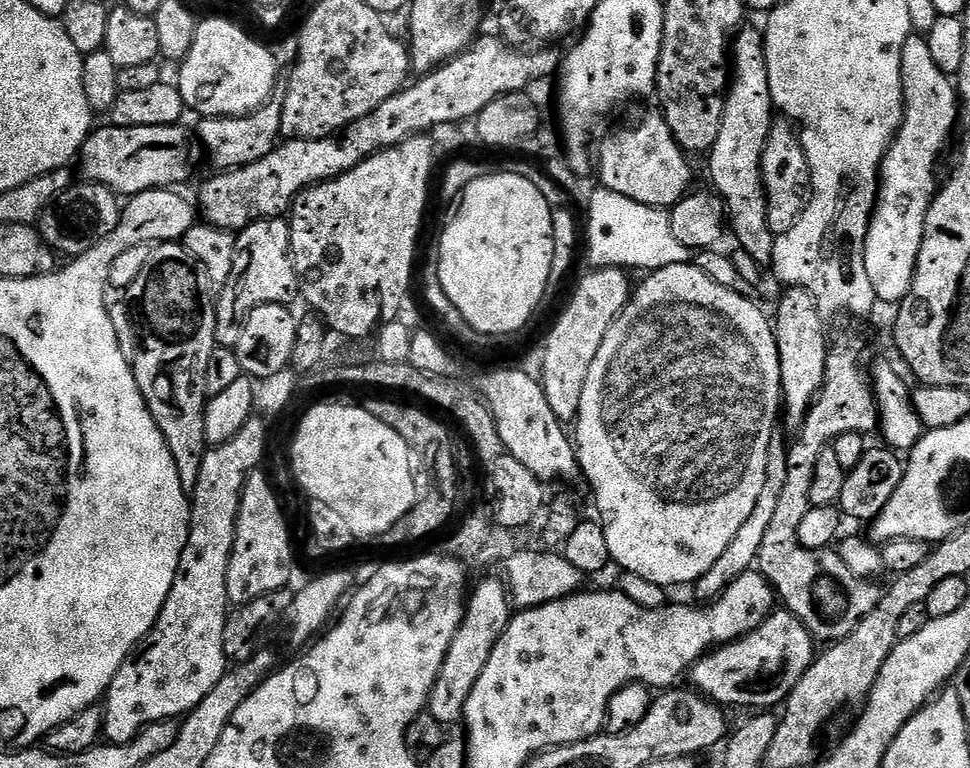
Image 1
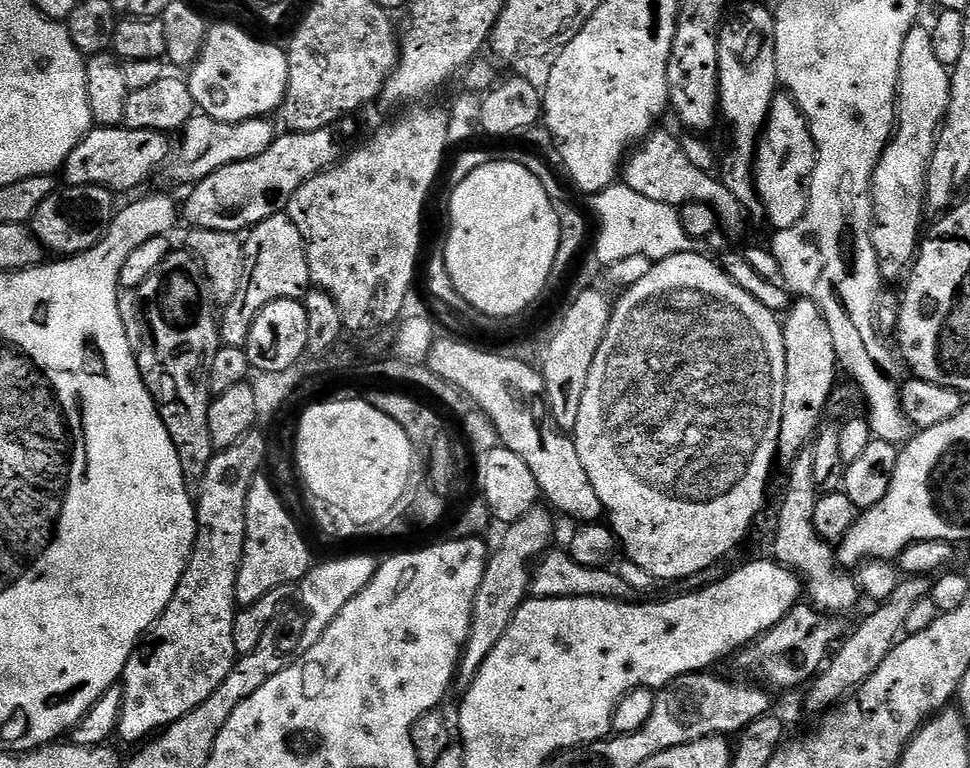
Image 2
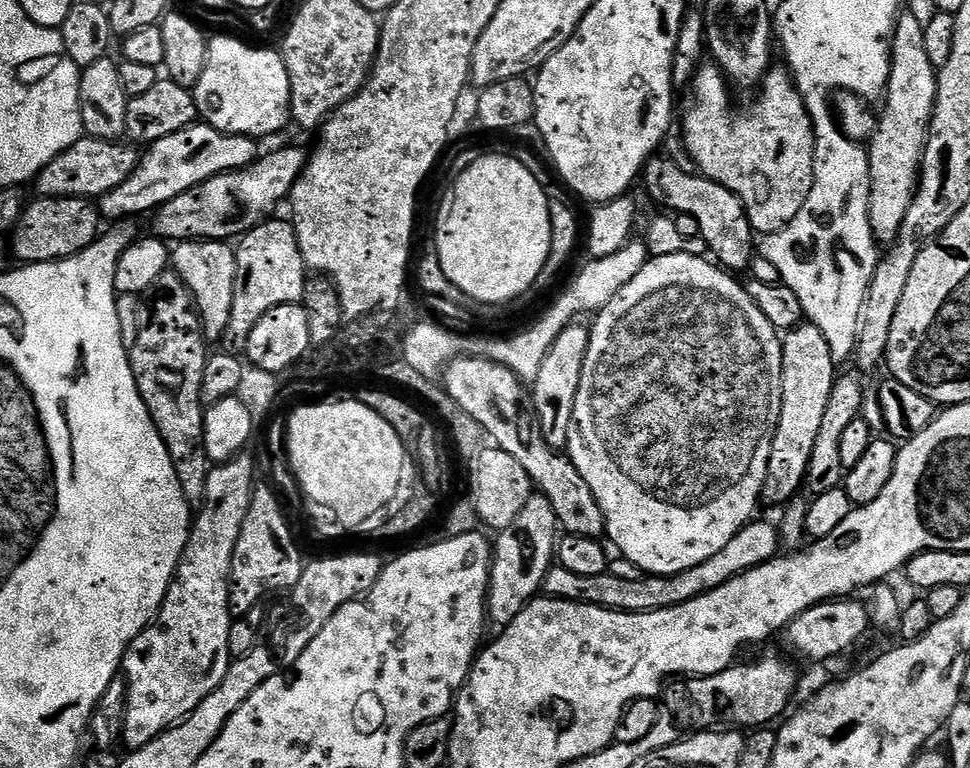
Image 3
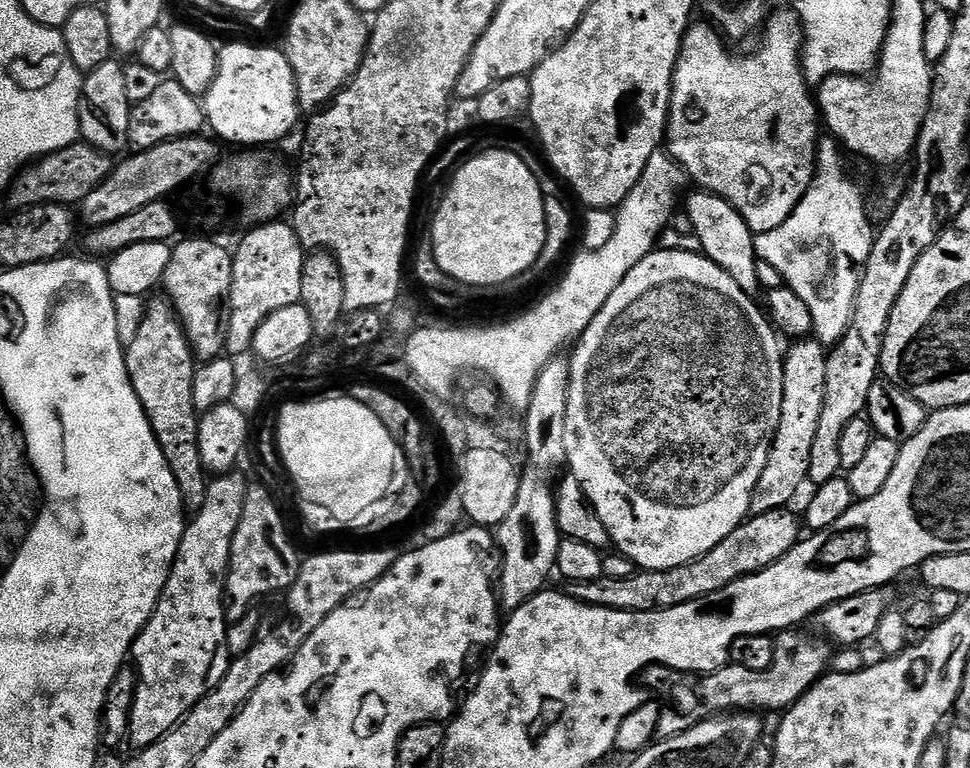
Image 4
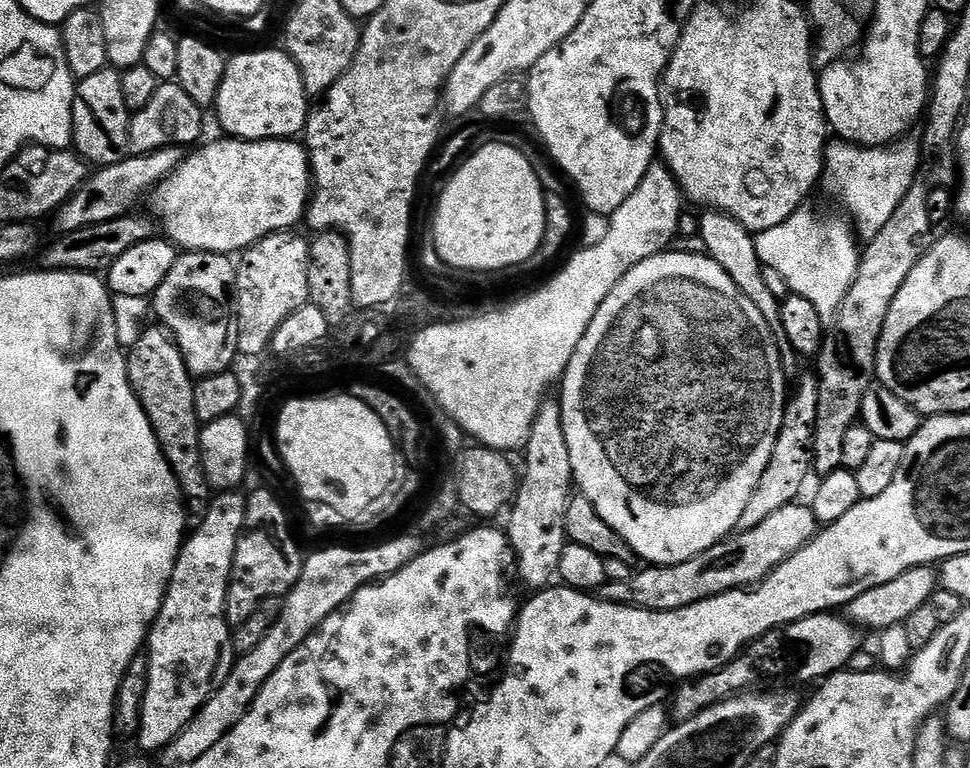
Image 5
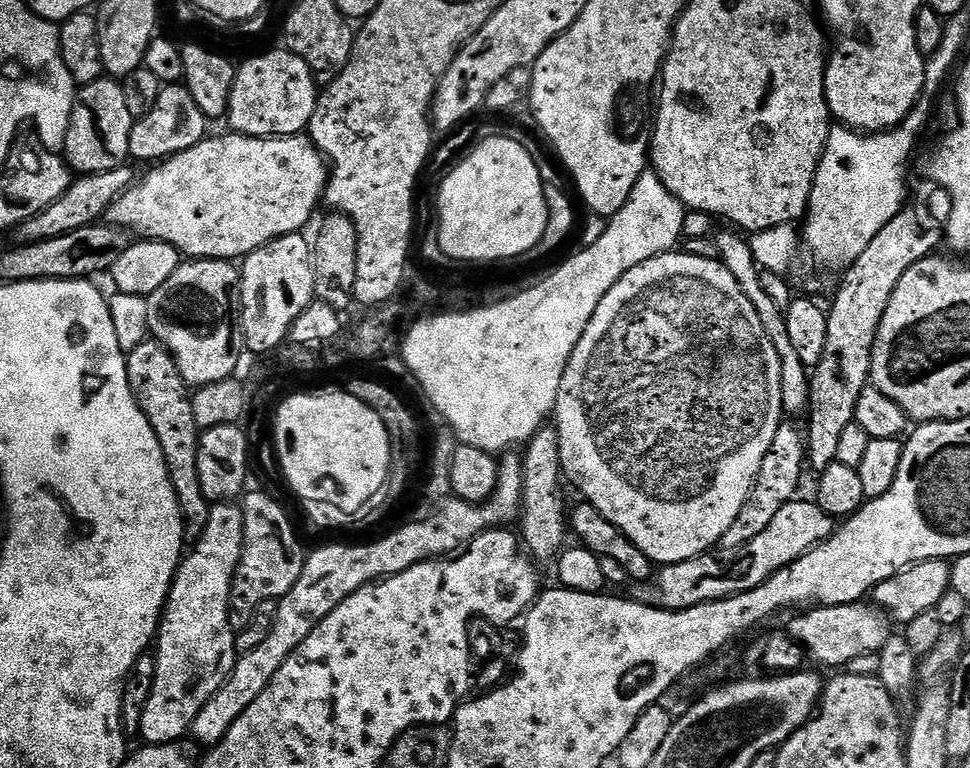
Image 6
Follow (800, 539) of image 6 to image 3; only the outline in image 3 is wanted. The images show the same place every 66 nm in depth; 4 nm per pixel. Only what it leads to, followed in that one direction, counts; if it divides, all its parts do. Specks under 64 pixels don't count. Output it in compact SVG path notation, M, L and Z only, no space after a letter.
M753 519L744 525L714 558L706 558L706 562L698 562L698 566L690 566L690 570L682 570L673 576L650 576L645 575L643 579L626 582L624 578L614 578L609 571L602 574L586 574L579 576L573 574L568 568L553 566L549 568L544 587L542 589L545 597L553 600L565 600L575 604L593 604L599 608L613 608L615 612L653 612L654 610L666 610L674 606L682 606L682 602L690 602L734 577L751 568L757 568L767 562L774 560L778 555L778 549L782 541L778 535L775 523L768 520Z

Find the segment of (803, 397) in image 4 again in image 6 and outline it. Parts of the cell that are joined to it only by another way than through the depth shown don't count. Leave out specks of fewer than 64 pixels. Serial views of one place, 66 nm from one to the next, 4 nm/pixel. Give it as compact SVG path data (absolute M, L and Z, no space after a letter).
M792 422L781 423L778 434L774 434L774 442L770 442L770 450L766 450L766 458L762 458L762 466L758 470L758 478L738 514L734 518L734 526L726 530L722 544L725 548L741 548L750 538L756 538L770 522L774 522L774 517L778 515L778 510L786 506L791 500L797 499L800 488L800 479L804 476L806 469L806 436L800 432Z

